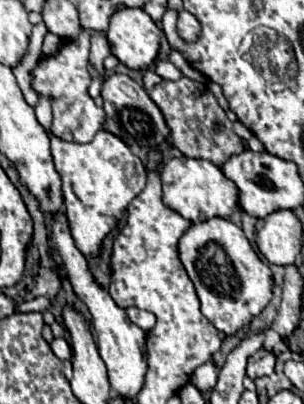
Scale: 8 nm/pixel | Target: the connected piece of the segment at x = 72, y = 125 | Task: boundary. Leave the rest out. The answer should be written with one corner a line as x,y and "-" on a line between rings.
81,30
77,38
63,40
57,54
43,56
31,72
31,88
39,96
47,98
53,108
53,124
49,128
51,134
67,142
91,142
91,138
105,126
103,108
99,108
87,92
91,84
91,74
87,68
89,66
89,38
91,38
89,32

